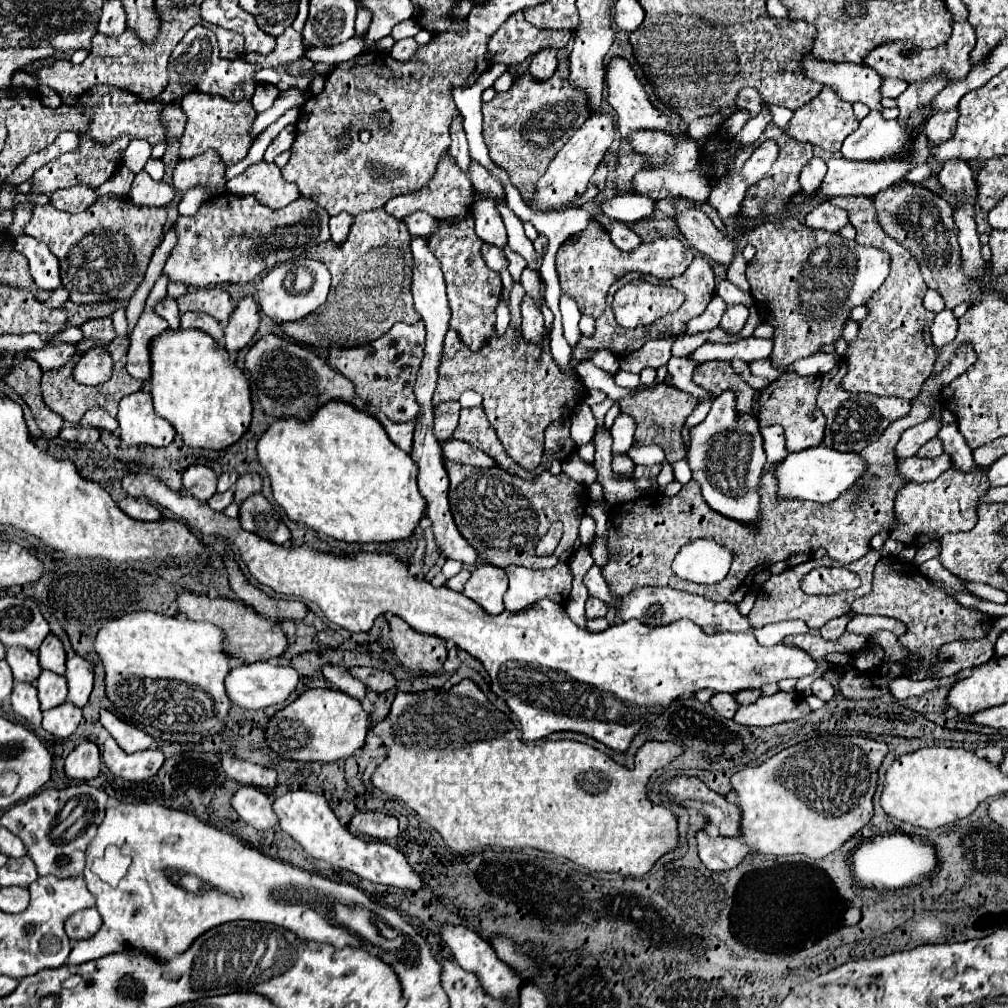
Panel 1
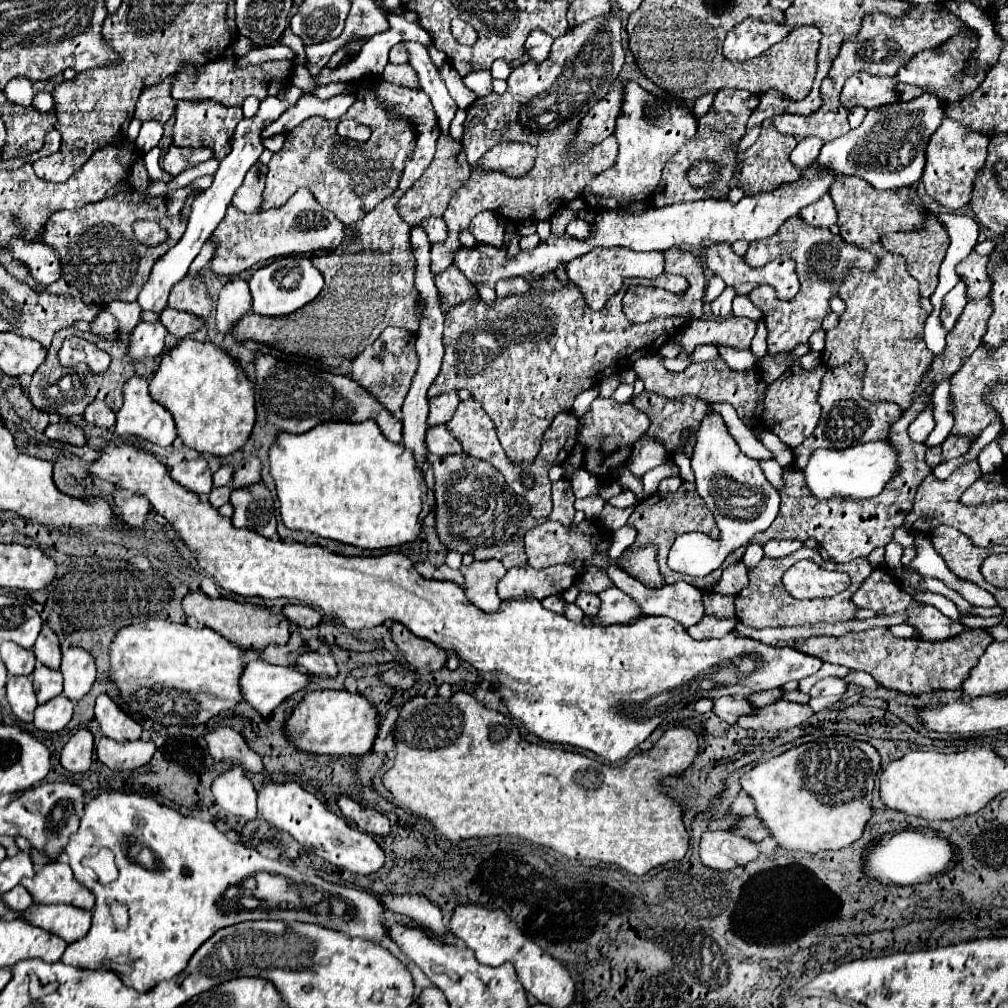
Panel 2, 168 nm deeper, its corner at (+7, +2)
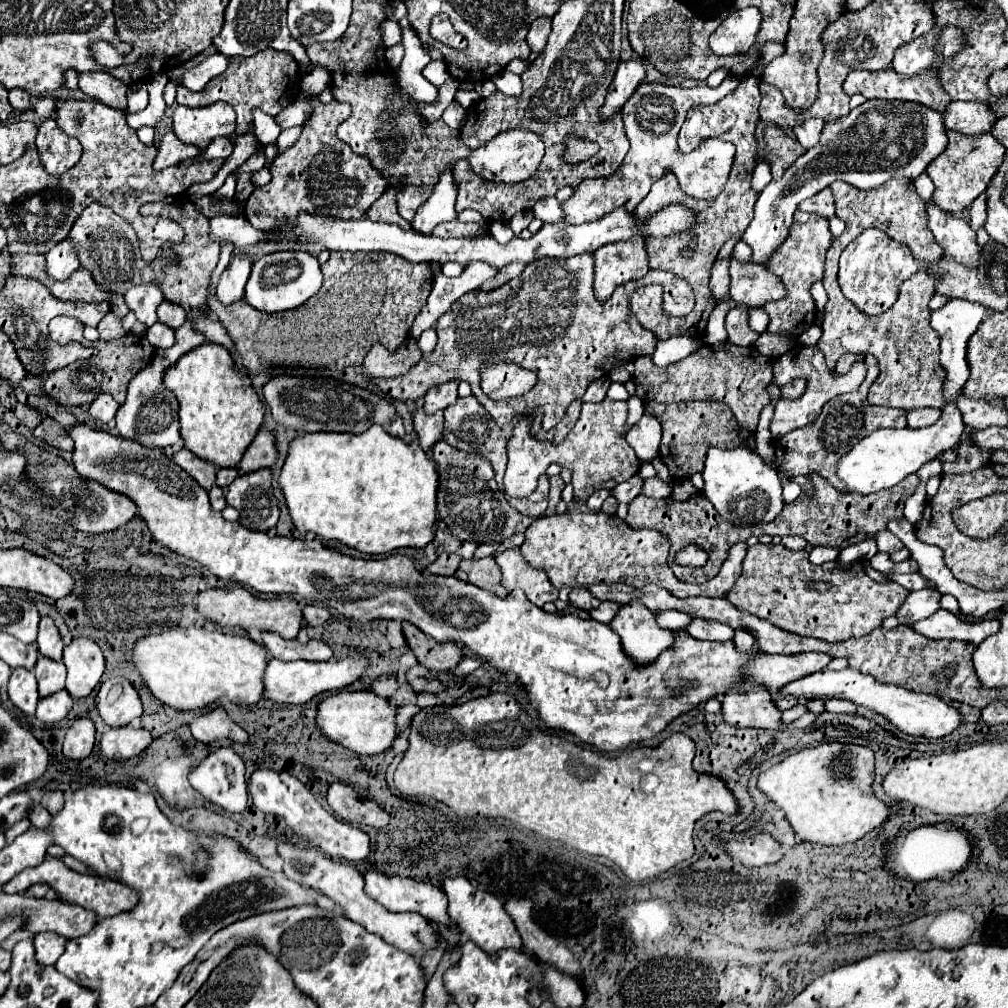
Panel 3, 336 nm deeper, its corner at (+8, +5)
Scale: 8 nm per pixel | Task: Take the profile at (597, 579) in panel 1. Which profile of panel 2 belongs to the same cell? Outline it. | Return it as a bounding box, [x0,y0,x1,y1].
[597,587,641,625]

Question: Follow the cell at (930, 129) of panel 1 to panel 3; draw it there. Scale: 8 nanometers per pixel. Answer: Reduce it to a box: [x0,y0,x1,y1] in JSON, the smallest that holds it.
[926,130,1004,212]

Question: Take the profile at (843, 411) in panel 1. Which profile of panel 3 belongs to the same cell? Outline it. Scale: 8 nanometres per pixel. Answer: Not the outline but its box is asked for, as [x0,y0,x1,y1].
[776,354,906,492]

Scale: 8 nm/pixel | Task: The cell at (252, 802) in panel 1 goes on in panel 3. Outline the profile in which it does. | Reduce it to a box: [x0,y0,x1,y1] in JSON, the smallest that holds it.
[190,748,246,812]

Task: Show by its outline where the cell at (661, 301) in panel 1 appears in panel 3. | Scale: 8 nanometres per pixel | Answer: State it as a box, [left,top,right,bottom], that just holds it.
[634,76,760,340]

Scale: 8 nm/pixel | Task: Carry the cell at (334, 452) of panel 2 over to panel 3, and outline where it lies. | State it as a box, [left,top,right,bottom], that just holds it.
[280,424,438,554]

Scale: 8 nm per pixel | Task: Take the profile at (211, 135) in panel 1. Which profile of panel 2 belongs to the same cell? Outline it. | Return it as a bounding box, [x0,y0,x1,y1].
[173,101,243,161]

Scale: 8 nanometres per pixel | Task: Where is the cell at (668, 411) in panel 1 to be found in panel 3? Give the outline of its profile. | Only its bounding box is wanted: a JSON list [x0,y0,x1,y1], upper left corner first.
[646,402,756,480]

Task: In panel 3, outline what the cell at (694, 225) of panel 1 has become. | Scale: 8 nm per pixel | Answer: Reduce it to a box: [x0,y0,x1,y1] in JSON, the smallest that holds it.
[730,262,786,308]

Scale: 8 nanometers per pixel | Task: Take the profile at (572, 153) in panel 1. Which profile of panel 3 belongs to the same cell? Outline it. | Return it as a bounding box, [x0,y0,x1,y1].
[602,60,646,118]

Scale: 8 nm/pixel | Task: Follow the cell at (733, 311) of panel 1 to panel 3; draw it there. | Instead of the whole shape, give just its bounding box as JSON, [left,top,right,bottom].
[710,258,730,300]

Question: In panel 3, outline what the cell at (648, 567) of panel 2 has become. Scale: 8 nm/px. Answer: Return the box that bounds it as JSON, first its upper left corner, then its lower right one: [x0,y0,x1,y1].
[522,510,746,598]

